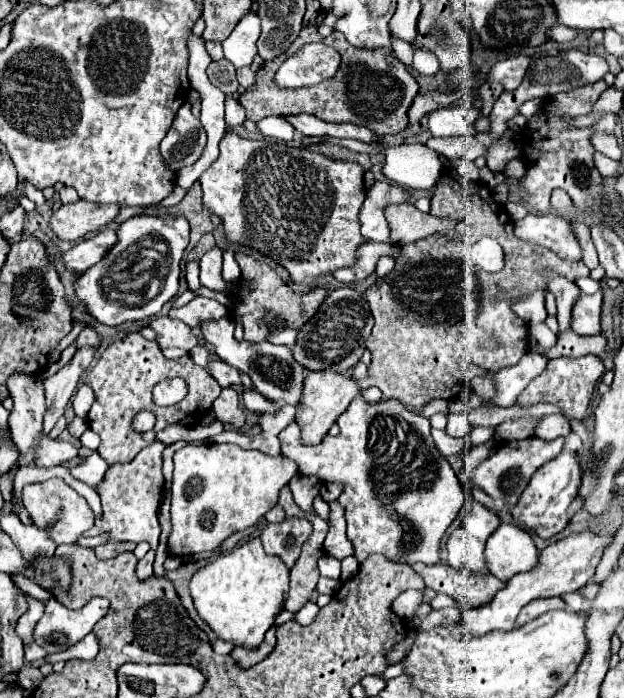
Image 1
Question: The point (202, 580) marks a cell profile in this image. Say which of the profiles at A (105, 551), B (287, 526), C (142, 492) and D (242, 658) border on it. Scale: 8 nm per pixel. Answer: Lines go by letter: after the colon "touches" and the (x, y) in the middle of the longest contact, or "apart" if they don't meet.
A: apart
B: touches (273, 554)
C: apart
D: touches (258, 645)

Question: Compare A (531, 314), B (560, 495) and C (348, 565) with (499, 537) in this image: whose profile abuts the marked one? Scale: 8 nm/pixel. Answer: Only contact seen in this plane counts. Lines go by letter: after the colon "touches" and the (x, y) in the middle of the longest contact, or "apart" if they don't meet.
A: apart
B: touches (520, 525)
C: apart

